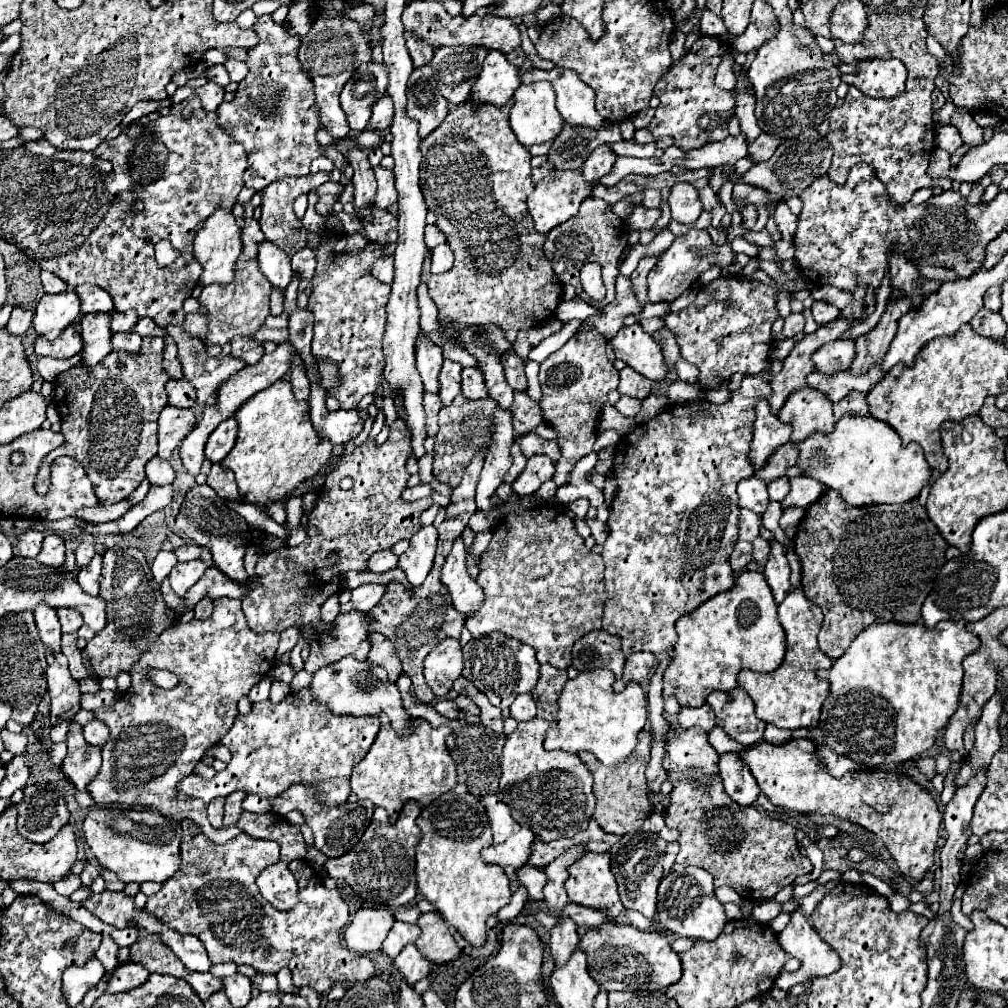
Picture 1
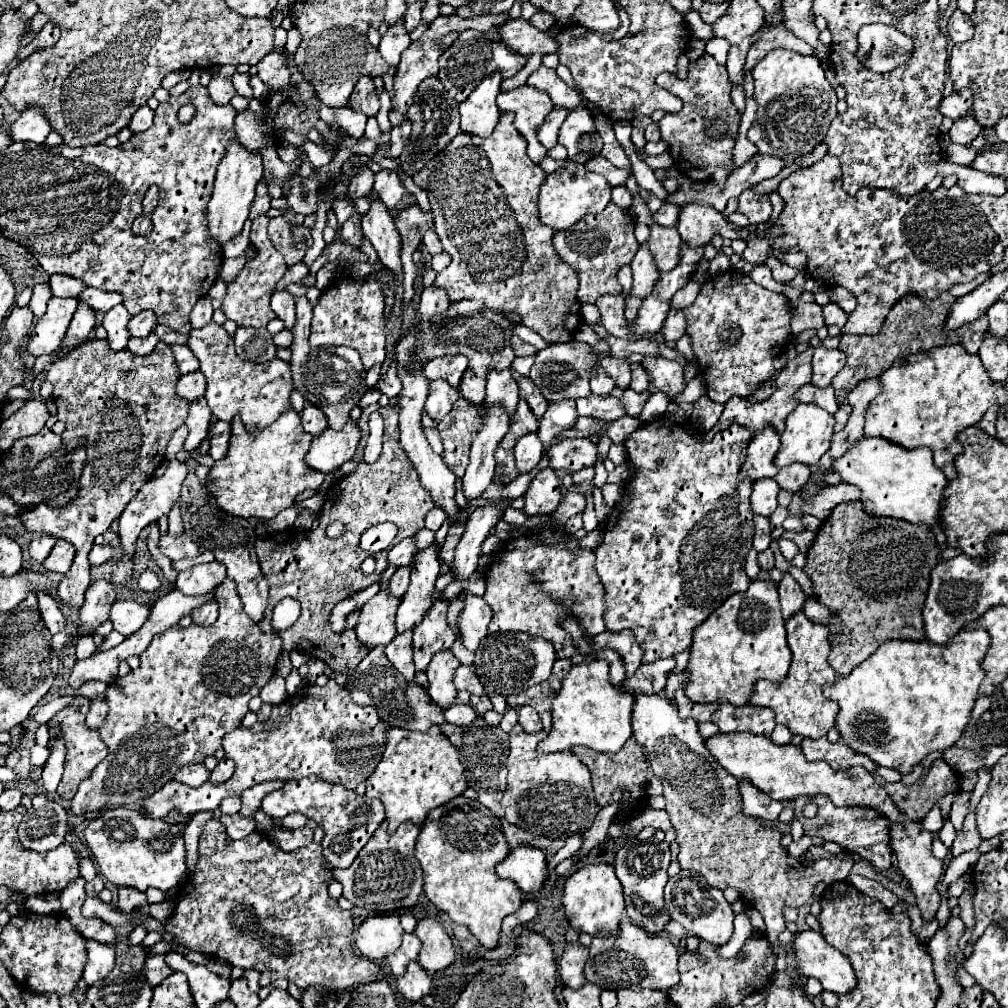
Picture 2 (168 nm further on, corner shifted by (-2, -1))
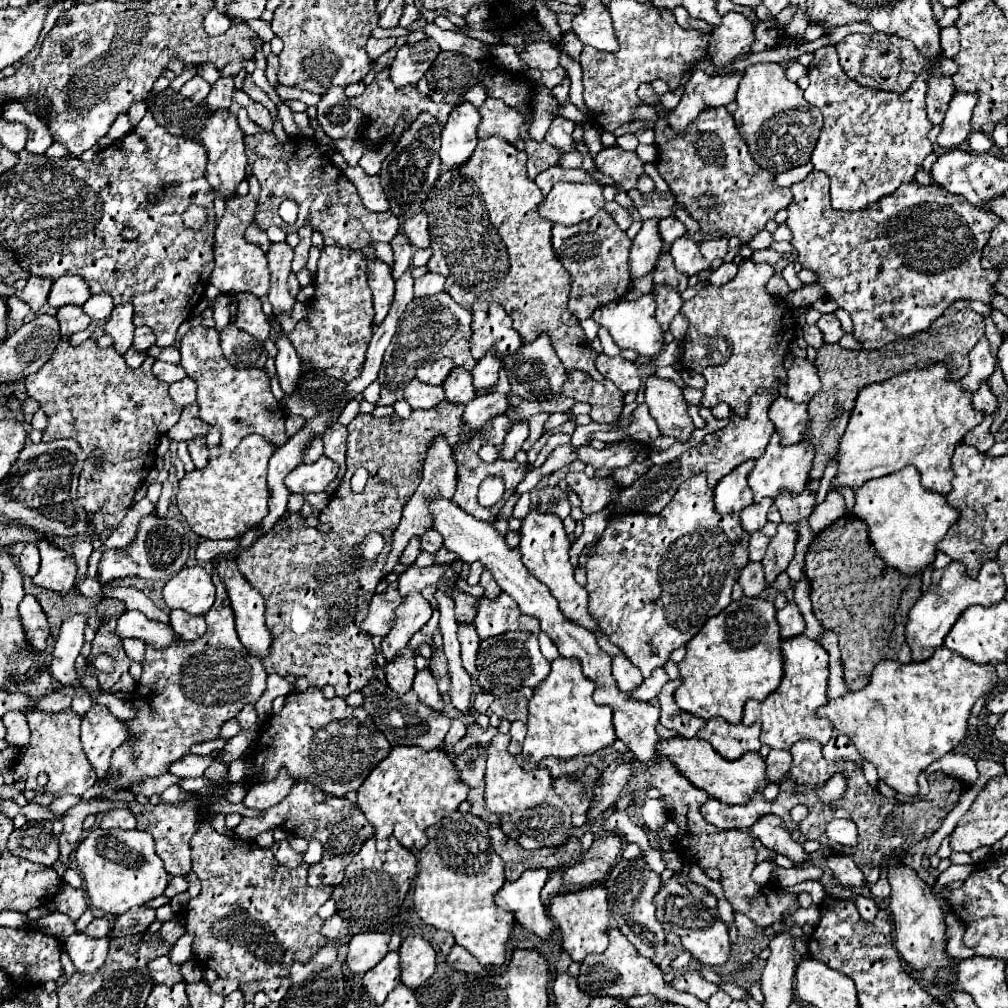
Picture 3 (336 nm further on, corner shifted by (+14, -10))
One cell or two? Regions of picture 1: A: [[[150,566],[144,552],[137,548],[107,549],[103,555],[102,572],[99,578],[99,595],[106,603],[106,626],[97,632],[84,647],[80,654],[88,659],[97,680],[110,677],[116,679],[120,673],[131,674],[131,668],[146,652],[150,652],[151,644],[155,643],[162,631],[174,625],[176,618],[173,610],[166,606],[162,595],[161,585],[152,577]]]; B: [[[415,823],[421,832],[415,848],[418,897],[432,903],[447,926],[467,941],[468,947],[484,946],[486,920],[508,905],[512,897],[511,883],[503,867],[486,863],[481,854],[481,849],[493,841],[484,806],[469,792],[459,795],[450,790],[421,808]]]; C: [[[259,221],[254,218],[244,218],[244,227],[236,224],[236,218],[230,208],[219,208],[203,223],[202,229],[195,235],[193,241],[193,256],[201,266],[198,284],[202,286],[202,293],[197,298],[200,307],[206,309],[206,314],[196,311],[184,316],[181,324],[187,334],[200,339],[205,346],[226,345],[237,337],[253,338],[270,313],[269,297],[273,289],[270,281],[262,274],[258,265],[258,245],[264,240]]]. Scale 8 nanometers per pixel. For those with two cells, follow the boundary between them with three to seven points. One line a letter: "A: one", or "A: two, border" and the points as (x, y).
A: one
B: one
C: two, border (241, 228), (241, 246), (234, 263), (233, 278), (226, 284), (213, 283), (202, 286)

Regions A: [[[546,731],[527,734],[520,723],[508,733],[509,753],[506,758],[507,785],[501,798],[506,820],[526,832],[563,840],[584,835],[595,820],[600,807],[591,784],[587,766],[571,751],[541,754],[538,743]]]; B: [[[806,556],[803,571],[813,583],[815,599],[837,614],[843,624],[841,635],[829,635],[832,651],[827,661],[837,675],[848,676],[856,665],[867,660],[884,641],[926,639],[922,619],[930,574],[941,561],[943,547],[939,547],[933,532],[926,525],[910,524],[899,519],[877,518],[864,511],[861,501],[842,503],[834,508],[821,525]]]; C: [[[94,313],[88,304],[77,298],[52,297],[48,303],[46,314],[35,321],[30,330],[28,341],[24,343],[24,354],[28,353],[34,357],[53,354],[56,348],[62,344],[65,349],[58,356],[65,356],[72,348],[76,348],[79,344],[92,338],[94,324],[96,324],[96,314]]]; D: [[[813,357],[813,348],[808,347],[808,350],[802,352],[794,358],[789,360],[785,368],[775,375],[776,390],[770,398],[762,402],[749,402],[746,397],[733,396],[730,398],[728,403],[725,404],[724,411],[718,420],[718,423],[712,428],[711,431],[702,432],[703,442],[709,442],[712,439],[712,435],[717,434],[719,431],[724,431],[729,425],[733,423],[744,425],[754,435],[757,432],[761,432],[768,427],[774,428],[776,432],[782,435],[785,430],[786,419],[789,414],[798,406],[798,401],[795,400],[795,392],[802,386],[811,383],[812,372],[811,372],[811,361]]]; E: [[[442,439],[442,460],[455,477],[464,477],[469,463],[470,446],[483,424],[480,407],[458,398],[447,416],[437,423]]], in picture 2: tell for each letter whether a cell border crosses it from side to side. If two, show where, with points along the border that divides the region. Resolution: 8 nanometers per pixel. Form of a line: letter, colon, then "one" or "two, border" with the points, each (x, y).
A: one
B: one
C: two, border (79, 301), (65, 331), (63, 344)
D: one
E: one

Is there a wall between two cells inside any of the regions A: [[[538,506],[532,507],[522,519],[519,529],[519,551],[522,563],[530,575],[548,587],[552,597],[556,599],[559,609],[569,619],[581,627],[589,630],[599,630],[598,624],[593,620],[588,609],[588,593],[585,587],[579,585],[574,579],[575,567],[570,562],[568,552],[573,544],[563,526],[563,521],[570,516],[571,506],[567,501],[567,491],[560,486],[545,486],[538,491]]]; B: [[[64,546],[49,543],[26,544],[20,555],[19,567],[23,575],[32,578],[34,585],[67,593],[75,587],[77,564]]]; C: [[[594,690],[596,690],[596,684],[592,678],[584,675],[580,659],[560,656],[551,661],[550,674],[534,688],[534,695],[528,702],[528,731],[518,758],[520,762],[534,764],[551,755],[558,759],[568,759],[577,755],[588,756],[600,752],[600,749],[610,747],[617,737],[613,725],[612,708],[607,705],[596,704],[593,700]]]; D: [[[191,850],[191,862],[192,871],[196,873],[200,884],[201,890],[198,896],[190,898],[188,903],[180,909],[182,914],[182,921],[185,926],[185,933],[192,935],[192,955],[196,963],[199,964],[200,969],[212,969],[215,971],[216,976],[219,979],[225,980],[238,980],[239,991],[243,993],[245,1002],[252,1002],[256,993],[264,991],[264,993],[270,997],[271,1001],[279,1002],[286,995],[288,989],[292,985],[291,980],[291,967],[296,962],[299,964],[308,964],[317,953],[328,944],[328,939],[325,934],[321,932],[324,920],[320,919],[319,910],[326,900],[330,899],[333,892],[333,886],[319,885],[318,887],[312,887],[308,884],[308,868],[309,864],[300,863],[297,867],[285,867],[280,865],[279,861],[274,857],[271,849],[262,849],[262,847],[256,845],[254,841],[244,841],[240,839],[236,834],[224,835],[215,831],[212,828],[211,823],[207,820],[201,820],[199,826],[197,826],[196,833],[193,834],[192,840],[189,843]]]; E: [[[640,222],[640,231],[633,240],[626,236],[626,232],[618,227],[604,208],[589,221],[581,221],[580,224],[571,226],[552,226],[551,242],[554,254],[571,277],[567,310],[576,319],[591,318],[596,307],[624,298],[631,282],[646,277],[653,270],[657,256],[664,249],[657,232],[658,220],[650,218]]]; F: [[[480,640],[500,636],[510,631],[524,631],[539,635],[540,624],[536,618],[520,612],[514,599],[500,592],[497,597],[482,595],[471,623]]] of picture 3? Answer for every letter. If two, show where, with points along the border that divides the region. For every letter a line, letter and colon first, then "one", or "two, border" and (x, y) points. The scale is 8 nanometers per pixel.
A: two, border (538, 506), (539, 509), (554, 513), (561, 520)
B: two, border (37, 544), (40, 562), (38, 570), (30, 577)
C: one
D: one
E: two, border (632, 240), (628, 249), (627, 259), (628, 278), (631, 281)
F: one

